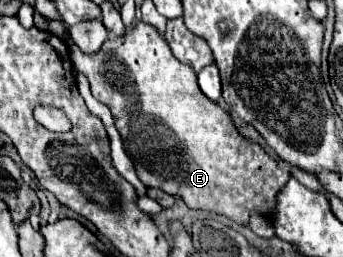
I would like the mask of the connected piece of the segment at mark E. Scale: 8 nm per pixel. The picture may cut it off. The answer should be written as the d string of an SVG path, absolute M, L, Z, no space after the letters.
M140 21L130 33L118 39L108 39L94 55L70 49L70 59L74 67L88 77L92 95L112 111L114 125L146 187L158 187L164 193L184 199L190 209L220 213L238 225L248 225L252 213L260 213L272 221L276 213L276 195L290 179L290 173L284 171L256 141L240 135L230 113L212 99L206 99L196 83L194 69L172 55L168 43L154 27Z

